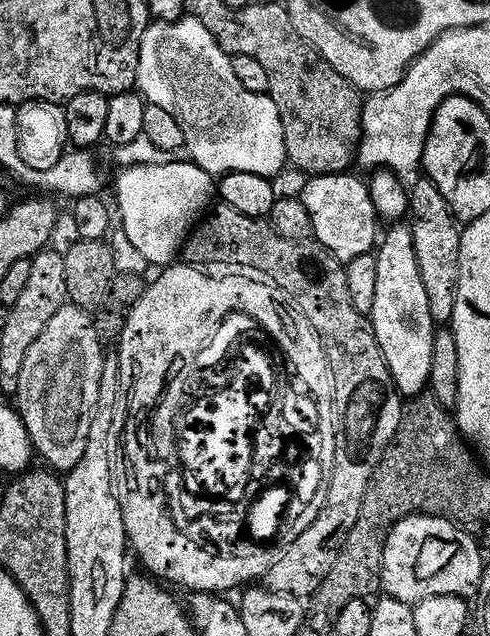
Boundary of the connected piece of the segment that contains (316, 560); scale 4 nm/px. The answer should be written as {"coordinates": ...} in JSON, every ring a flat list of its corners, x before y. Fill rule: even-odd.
{"coordinates":[[218,203,198,223,196,229,189,233,189,239,186,240,183,249,183,260,189,266,231,264,243,267,240,269,260,274,273,287,278,288,284,296,288,296,290,304,296,311,305,315,307,322,323,342,327,360,333,360,333,372,337,372,337,416,341,419,341,436,337,436,337,452,331,458,333,473,330,471,327,476,330,490,326,505,323,506,322,512,315,522,312,522,303,534,288,541,289,545,286,546,285,553,282,551,278,555,274,566,263,579,271,592,291,594,302,598,313,597,319,590,320,584,327,578,331,568,335,566,340,548,347,540,355,522,358,521,358,509,363,503,372,474,383,458,387,446,395,438,395,430,399,430,403,397,393,385,393,379,387,370,387,362,379,350,372,319,366,313,355,310,355,302,351,302,351,293,347,290,345,265,339,263,316,240,291,242,291,238,280,236,272,224,265,220,247,218,247,214,239,214,239,210,231,210,231,206]]}

